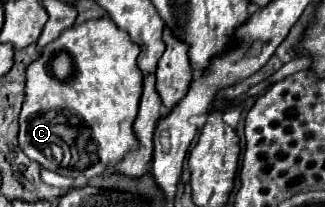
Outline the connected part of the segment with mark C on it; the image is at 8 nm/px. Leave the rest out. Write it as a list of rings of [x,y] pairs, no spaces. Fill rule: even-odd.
[[[98,18],[98,20],[86,20],[78,26],[72,26],[68,30],[64,30],[64,34],[60,34],[60,38],[56,38],[56,42],[50,42],[48,46],[44,46],[44,50],[40,52],[40,58],[36,62],[32,62],[32,66],[28,66],[26,70],[26,96],[24,96],[24,106],[20,110],[20,134],[18,134],[18,146],[20,150],[34,162],[38,162],[42,168],[46,170],[52,170],[52,172],[58,172],[62,176],[72,176],[76,180],[82,180],[82,182],[88,182],[92,178],[100,178],[108,168],[112,168],[130,148],[136,146],[136,136],[134,136],[134,130],[132,130],[132,122],[138,114],[138,102],[140,102],[140,94],[142,94],[142,72],[138,70],[136,66],[136,58],[140,54],[140,46],[134,44],[128,34],[124,34],[124,30],[120,30],[110,18]],[[60,52],[66,52],[70,58],[72,58],[72,76],[66,78],[66,80],[58,80],[52,72],[52,60],[60,54]]]

